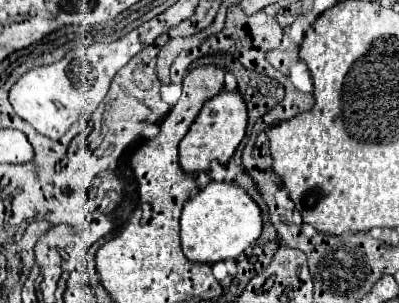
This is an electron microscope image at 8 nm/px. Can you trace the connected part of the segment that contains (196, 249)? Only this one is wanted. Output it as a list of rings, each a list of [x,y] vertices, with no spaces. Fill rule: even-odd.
[[[209,182],[205,190],[199,190],[185,206],[181,214],[181,250],[187,256],[189,262],[195,264],[215,264],[229,258],[239,258],[249,246],[255,244],[255,240],[261,234],[261,210],[251,200],[251,196],[237,184],[227,182]]]

